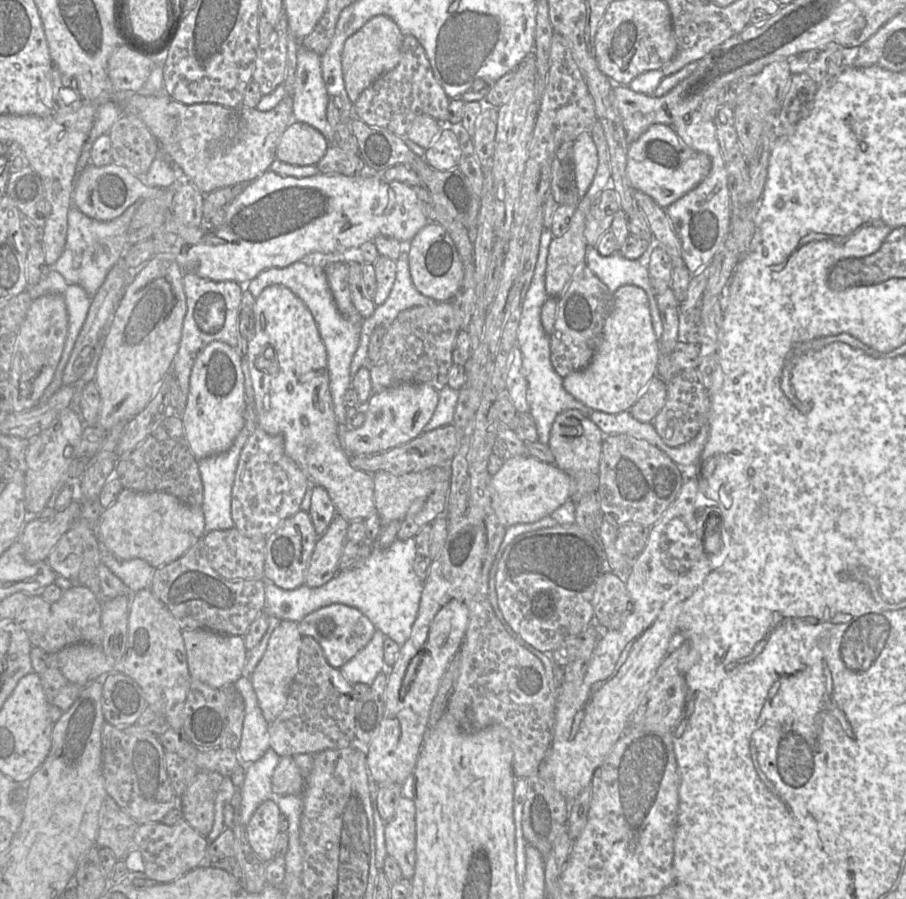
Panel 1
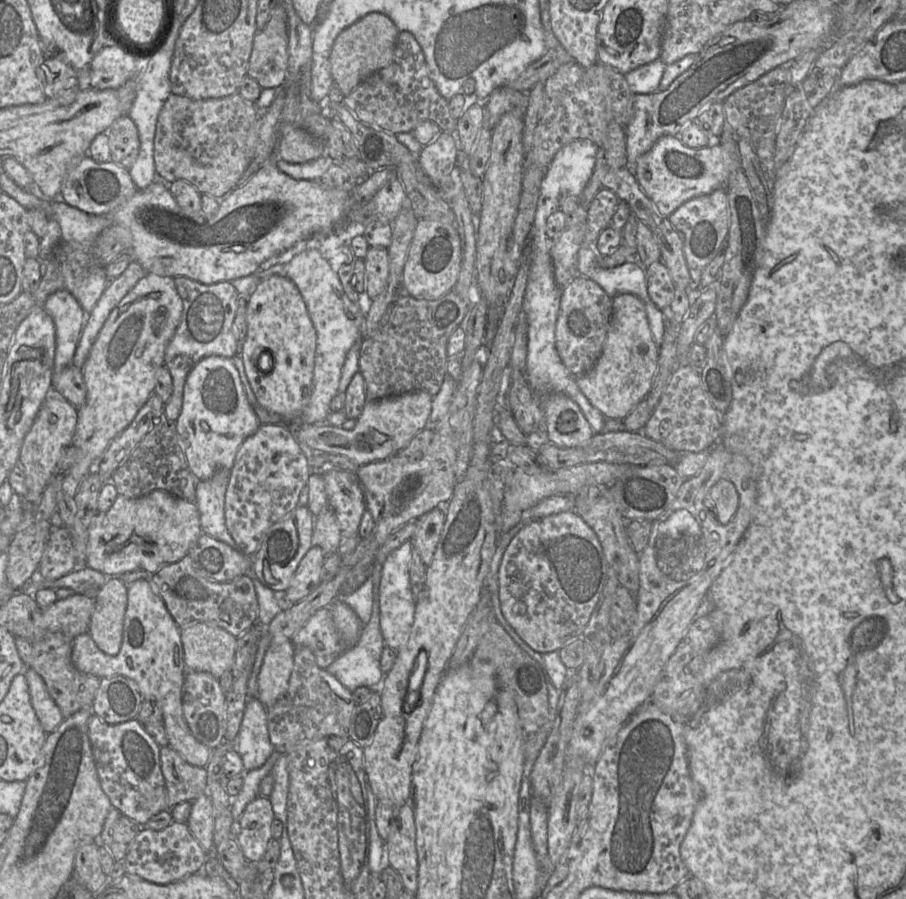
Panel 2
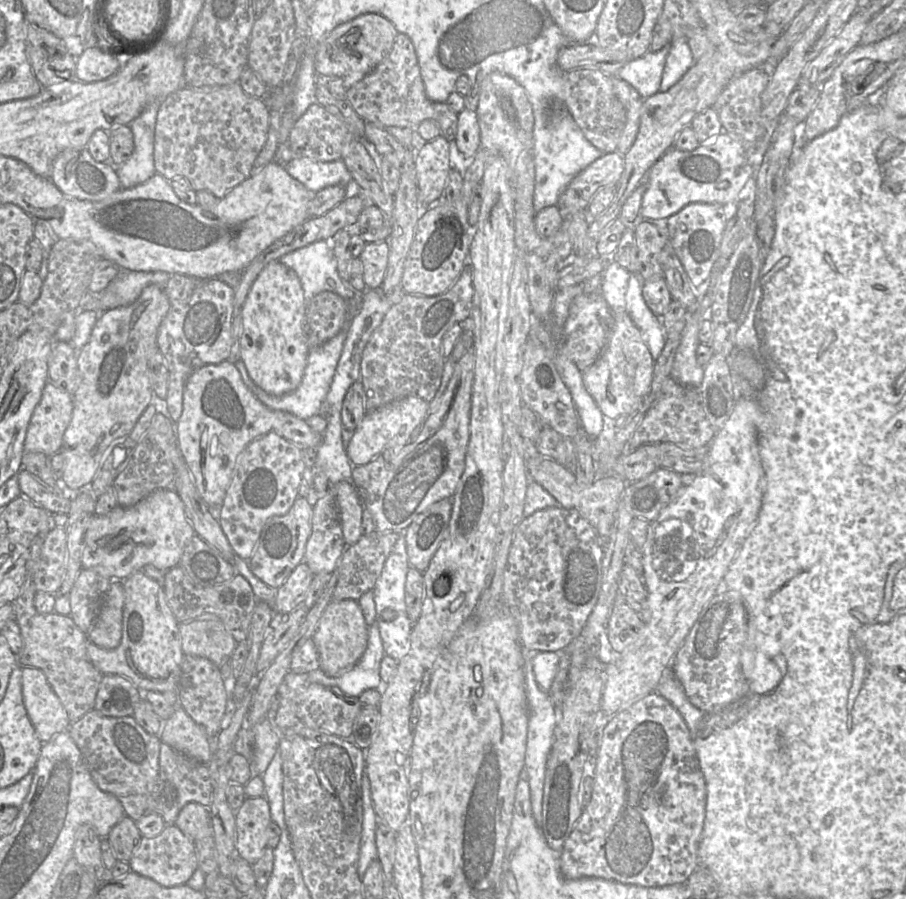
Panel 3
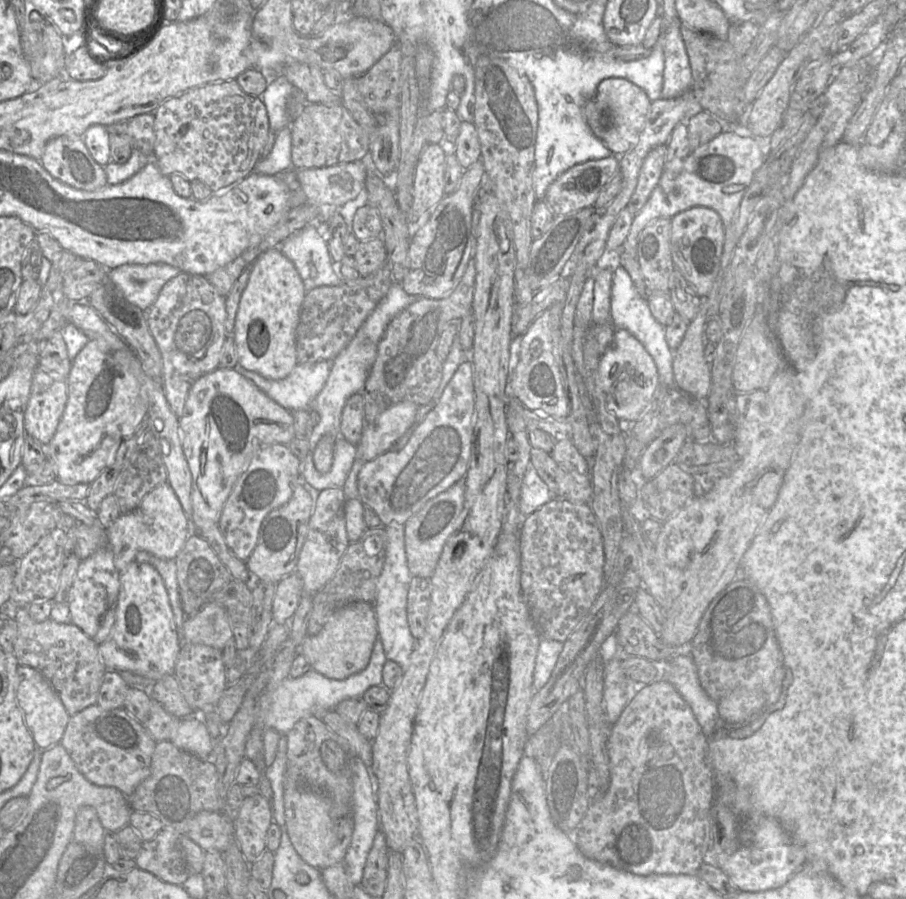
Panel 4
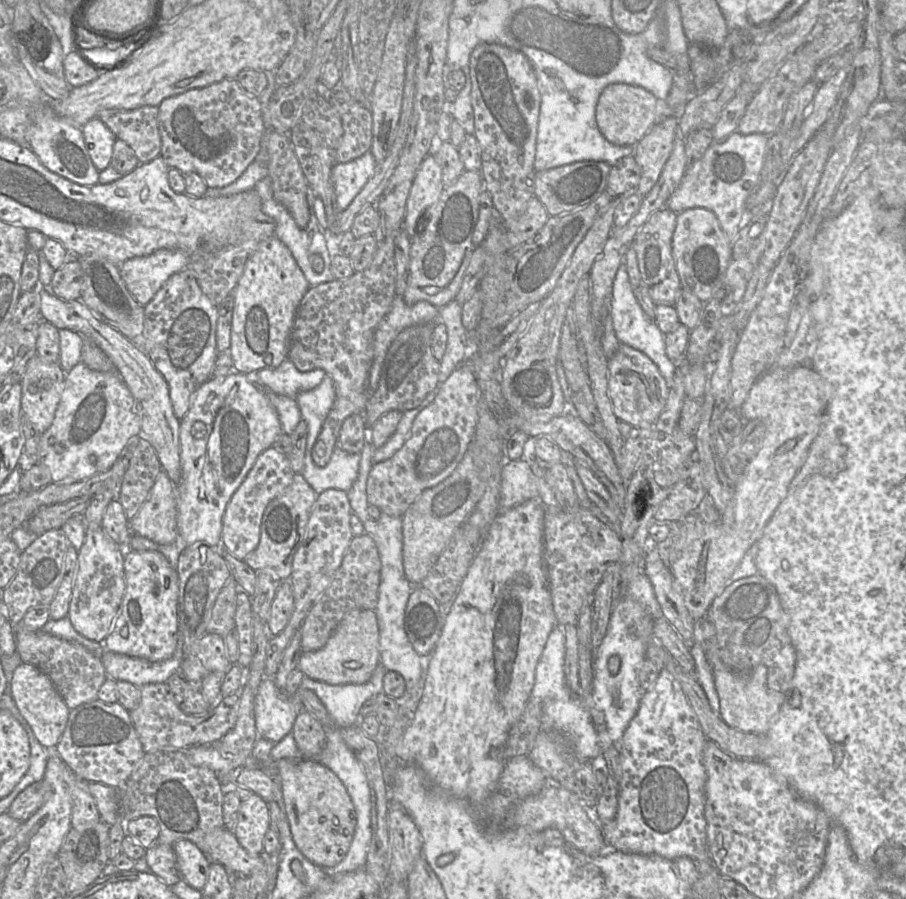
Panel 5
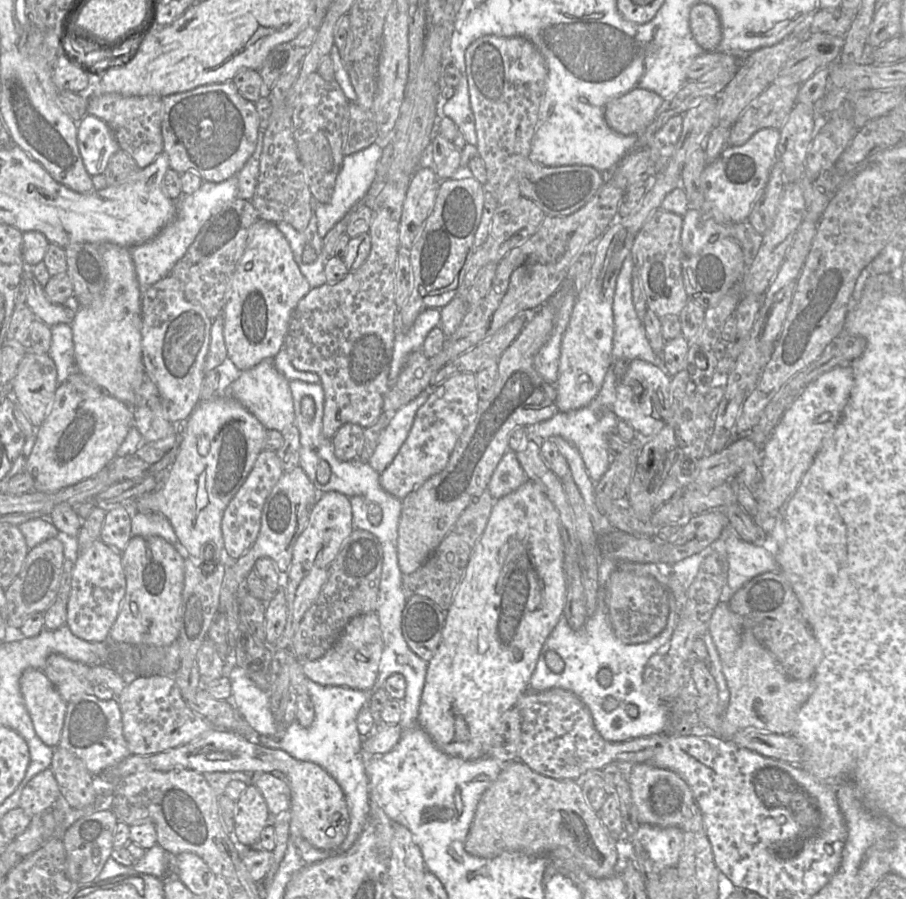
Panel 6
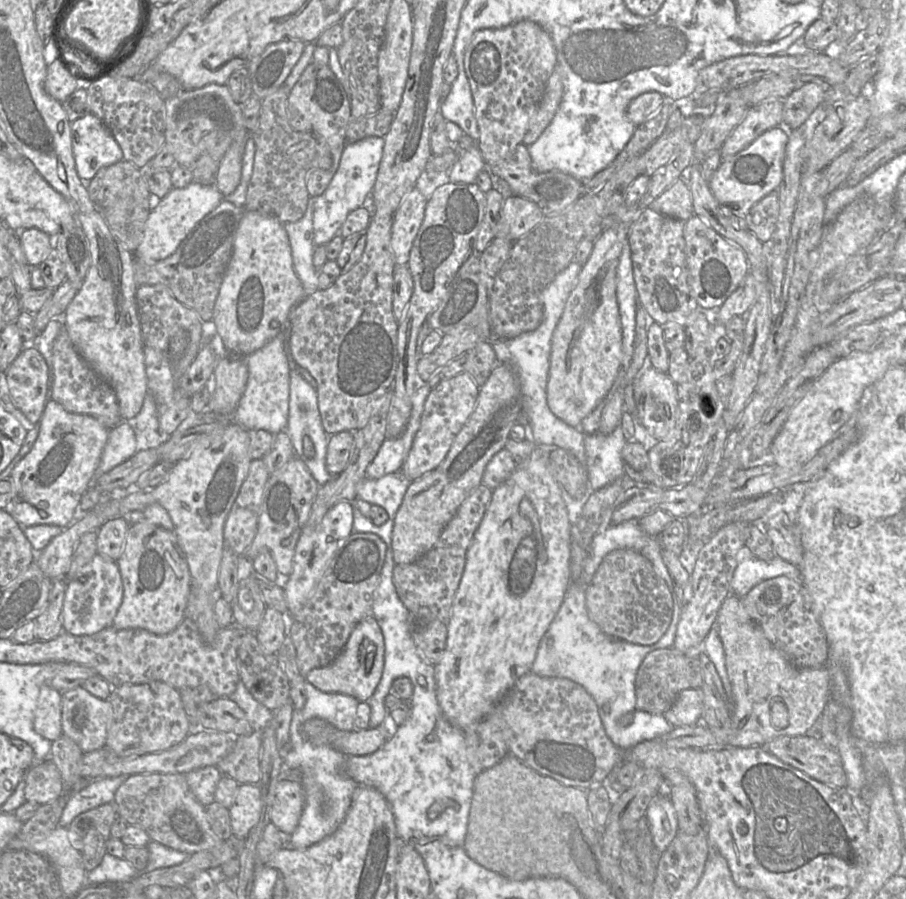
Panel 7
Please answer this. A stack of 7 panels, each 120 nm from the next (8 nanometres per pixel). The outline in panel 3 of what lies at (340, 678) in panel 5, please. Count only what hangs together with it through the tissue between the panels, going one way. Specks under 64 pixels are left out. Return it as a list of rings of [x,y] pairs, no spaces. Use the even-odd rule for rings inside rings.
[[[356,600],[331,601],[311,638],[318,652],[320,669],[331,677],[341,676],[349,671],[366,650],[368,628]]]

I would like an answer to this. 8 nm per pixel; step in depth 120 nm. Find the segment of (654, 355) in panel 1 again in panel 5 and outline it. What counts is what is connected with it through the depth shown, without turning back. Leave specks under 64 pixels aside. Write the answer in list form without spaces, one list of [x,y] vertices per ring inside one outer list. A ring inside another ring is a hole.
[[[620,343],[614,355],[608,359],[607,367],[608,392],[614,414],[618,420],[624,421],[632,427],[654,426],[666,404],[670,391],[657,365],[643,352]]]

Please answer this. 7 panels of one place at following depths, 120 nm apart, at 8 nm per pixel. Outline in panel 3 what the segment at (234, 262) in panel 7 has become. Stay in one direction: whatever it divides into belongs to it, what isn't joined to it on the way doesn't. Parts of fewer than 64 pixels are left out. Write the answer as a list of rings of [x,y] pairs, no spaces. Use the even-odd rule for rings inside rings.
[[[279,260],[266,265],[253,282],[241,307],[240,356],[254,383],[265,392],[281,396],[295,390],[303,377],[310,349],[306,336],[306,301],[299,277]]]

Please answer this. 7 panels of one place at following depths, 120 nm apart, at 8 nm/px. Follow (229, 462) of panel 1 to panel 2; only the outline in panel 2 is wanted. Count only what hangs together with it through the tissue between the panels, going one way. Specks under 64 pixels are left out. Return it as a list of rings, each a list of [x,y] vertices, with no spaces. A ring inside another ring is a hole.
[[[219,469],[208,480],[199,480],[196,485],[195,504],[200,515],[203,534],[237,548],[225,523],[225,494],[230,479],[228,469]]]

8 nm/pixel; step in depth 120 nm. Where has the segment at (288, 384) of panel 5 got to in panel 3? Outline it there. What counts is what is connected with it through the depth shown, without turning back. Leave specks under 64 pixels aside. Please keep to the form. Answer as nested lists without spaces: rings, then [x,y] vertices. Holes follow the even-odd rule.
[[[347,325],[336,336],[321,344],[320,346],[311,349],[308,356],[307,365],[305,367],[304,374],[299,386],[295,390],[281,396],[268,394],[259,386],[257,386],[250,378],[245,364],[241,359],[239,359],[234,364],[239,370],[246,386],[264,405],[274,410],[291,413],[302,420],[306,420],[313,415],[318,415],[321,405],[326,399],[346,337]]]

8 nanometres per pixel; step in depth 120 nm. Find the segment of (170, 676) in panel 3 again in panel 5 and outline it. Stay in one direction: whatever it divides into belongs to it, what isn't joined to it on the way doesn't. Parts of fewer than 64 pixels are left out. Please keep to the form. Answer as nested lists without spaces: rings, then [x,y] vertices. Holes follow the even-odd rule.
[[[124,551],[125,593],[110,633],[103,641],[105,650],[163,661],[172,656],[177,642],[177,570],[158,551]]]

